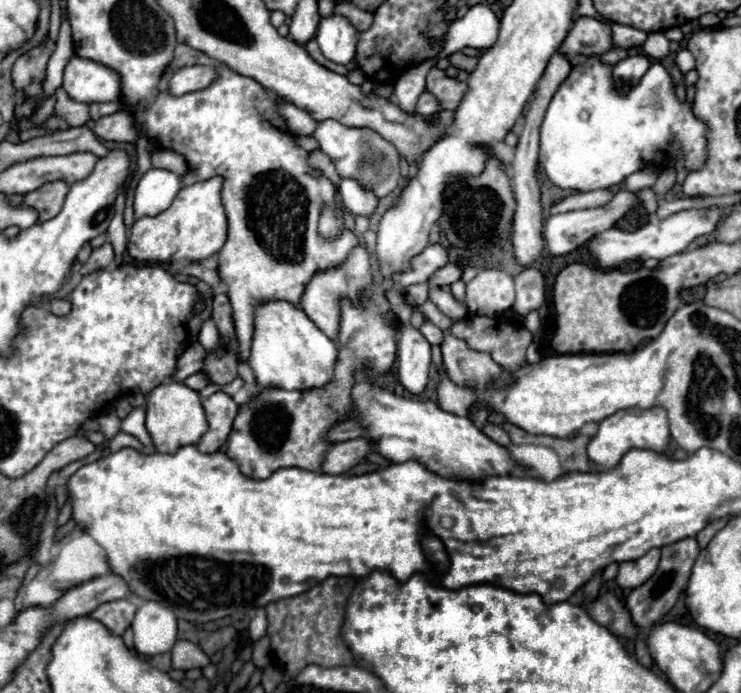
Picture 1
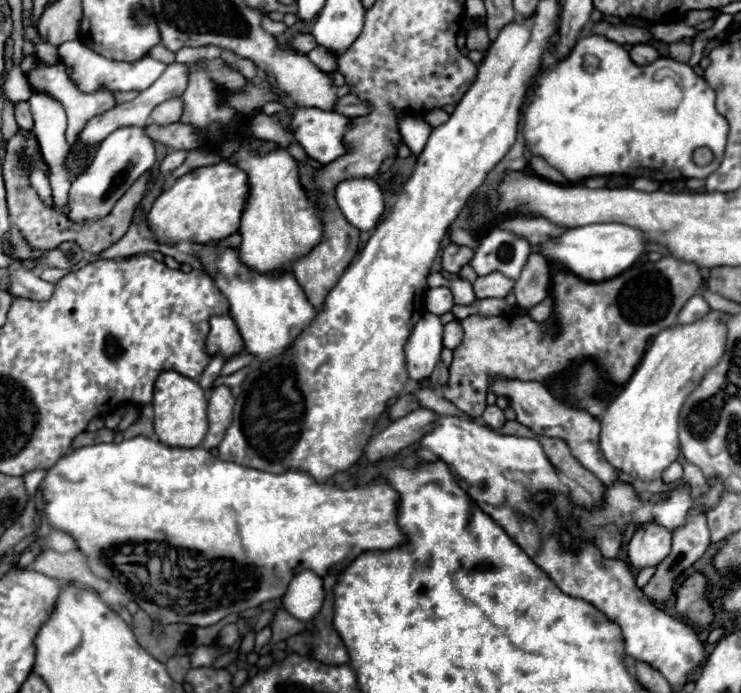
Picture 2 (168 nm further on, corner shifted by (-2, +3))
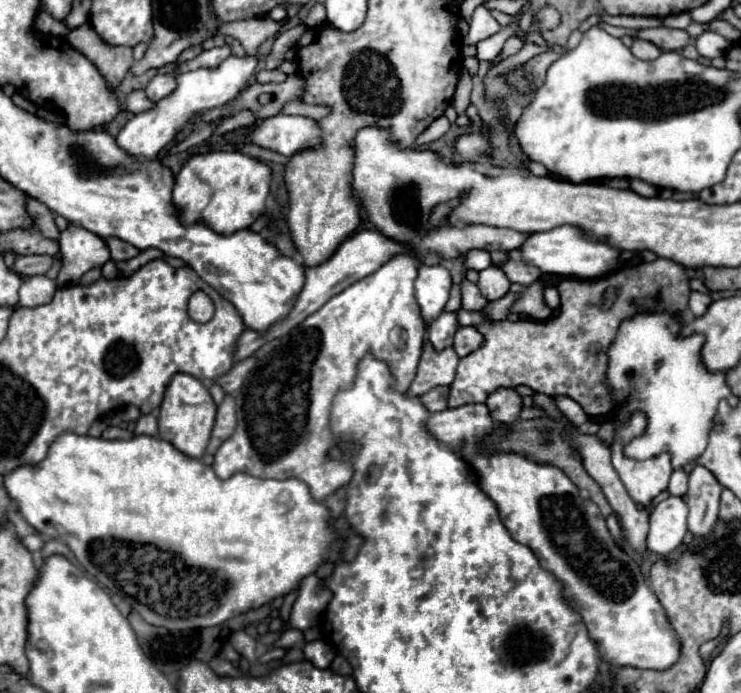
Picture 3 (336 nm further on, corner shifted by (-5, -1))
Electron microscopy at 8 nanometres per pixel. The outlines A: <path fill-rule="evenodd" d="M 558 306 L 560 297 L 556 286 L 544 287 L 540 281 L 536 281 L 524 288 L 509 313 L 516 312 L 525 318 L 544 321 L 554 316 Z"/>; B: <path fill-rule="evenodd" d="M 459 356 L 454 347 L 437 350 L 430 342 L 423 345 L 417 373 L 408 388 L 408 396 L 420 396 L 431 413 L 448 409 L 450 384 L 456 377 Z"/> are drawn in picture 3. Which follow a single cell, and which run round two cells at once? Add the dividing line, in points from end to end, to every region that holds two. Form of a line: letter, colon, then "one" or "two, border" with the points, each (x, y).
A: two, border (544, 287), (542, 289), (543, 300), (554, 312)
B: two, border (449, 385), (436, 385), (420, 396)

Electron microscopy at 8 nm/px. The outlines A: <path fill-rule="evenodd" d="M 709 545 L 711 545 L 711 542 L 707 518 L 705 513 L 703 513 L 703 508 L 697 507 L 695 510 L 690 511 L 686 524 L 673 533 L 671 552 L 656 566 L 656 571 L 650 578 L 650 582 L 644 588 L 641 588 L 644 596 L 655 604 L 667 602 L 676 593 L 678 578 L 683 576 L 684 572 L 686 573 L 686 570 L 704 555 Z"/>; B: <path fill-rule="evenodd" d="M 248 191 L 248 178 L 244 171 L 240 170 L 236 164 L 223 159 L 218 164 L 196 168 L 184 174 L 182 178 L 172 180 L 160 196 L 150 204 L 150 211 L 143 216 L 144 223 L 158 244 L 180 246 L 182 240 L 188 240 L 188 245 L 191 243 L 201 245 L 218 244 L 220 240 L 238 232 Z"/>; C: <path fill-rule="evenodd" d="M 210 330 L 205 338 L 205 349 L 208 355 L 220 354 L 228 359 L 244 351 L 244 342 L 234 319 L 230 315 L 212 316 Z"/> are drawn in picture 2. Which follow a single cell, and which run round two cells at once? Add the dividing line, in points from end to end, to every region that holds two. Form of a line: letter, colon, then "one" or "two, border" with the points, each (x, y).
A: one
B: one
C: one

